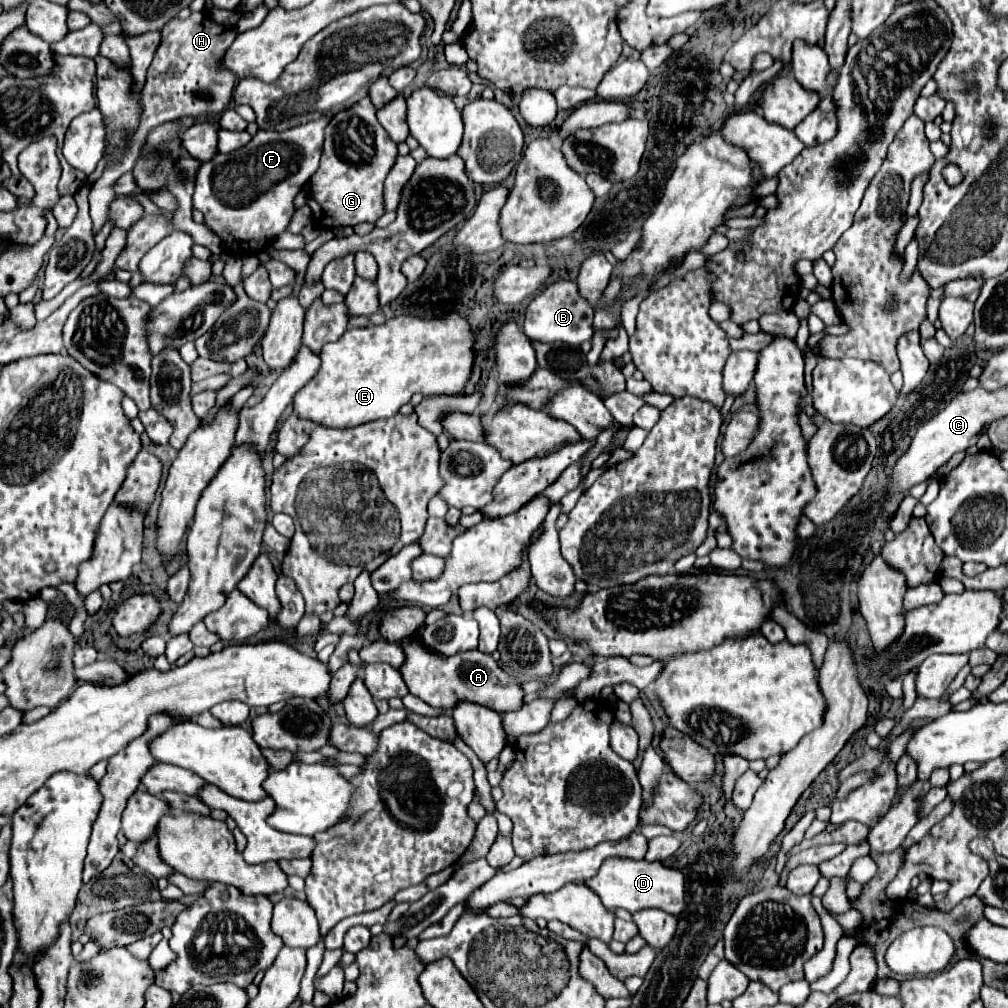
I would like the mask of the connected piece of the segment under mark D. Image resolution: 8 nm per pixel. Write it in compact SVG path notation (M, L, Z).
M608 858L600 872L586 882L586 886L590 886L610 910L626 908L632 914L644 908L658 908L668 914L680 914L684 910L684 874L676 868L664 866L662 862Z

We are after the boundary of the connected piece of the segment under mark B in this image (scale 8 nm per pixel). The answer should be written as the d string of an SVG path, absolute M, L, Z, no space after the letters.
M558 278L556 282L544 286L528 304L524 318L524 332L530 340L538 342L564 342L572 346L580 346L582 342L592 338L592 318L594 308L580 298L578 286L572 280Z

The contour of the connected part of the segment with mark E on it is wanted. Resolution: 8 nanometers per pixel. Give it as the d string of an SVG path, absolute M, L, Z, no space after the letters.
M450 314L442 320L420 320L420 318L404 318L396 316L382 326L368 328L348 328L336 342L328 342L322 346L320 358L322 368L308 386L304 386L296 398L292 412L310 420L318 426L326 428L354 428L372 420L392 418L398 414L400 406L408 404L412 394L420 392L422 396L440 396L440 394L458 394L464 390L470 372L472 372L472 352L474 334L468 328L468 322L458 314Z

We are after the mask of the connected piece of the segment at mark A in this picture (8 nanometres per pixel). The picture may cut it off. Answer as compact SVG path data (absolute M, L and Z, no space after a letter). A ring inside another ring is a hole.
M418 636L406 638L402 646L406 652L406 662L400 668L400 672L404 674L404 682L414 696L424 700L432 708L452 710L460 702L472 702L486 706L498 714L506 714L520 710L524 704L524 692L520 680L508 676L490 654L484 654L480 650L468 650L464 654L454 654L448 660L440 658L440 654L424 650Z

